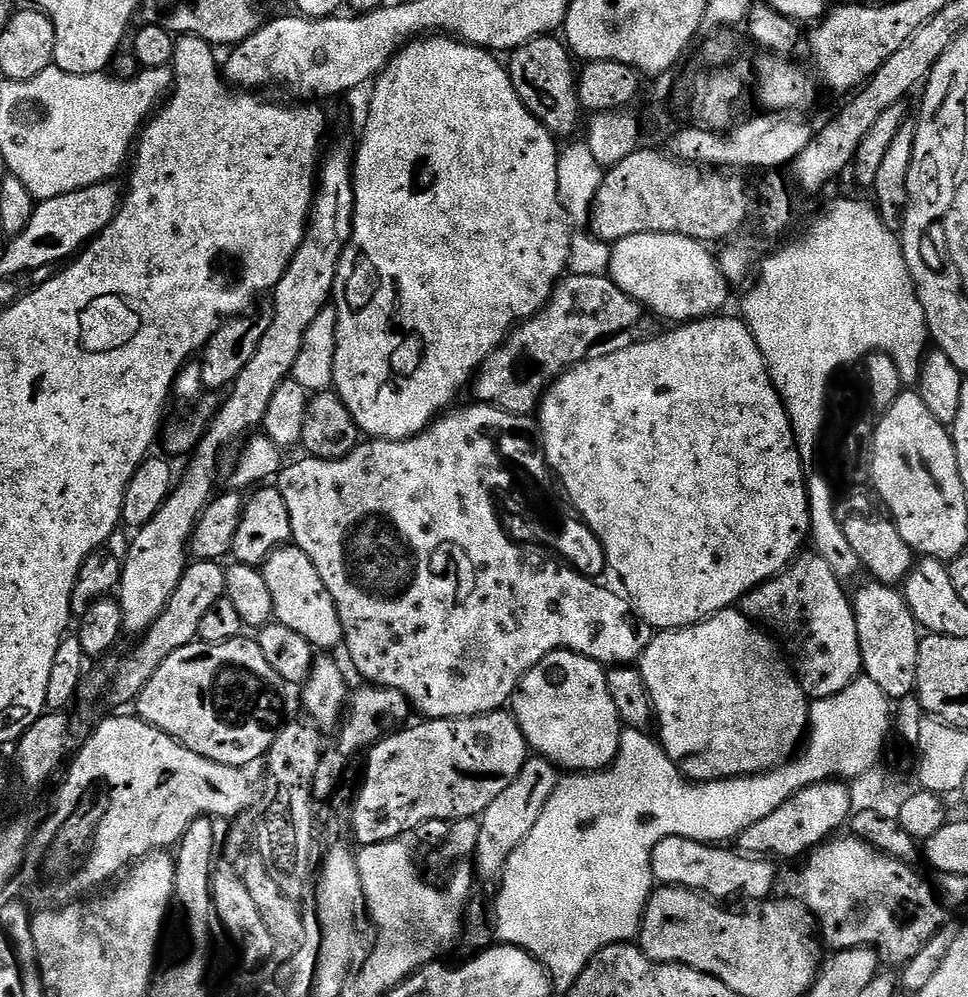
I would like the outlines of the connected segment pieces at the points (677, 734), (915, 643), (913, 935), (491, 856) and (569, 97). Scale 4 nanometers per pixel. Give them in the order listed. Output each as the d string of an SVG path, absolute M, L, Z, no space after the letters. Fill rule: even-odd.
M739 610L719 612L702 622L691 624L685 628L657 631L653 635L652 641L646 646L646 650L640 655L638 667L648 691L648 701L652 704L655 727L660 727L658 743L664 749L664 753L675 762L683 776L693 782L730 780L734 776L754 776L762 772L770 772L785 763L801 747L802 741L805 739L809 726L810 697L802 690L800 681L796 679L789 661L782 655L781 649L774 643L773 637L761 631Z
M875 580L868 582L852 598L855 624L858 630L861 669L866 676L871 678L872 682L877 683L878 688L886 694L889 701L898 702L915 693L918 650L922 639L920 627L899 589Z
M851 834L845 836L845 840L840 840L841 838L829 839L827 842L819 844L817 848L813 848L811 852L807 853L806 859L803 861L805 864L801 866L800 872L794 873L788 880L787 895L791 897L791 899L799 900L800 903L811 912L813 920L815 920L818 925L819 939L823 941L823 943L825 940L825 942L832 947L831 951L833 953L838 953L842 950L850 950L851 948L875 948L876 953L880 955L881 961L883 961L885 965L897 964L897 966L903 966L909 964L914 956L921 952L926 944L934 938L934 934L944 927L946 923L946 917L944 917L944 912L946 913L945 905L942 903L937 889L933 887L933 885L931 888L931 886L915 872L917 869L913 867L913 865L903 864L900 860L895 860L893 856L888 856L886 853L880 852L874 846L870 846L864 840L856 839L856 837Z
M533 755L522 766L522 770L518 770L518 778L514 778L514 782L510 782L510 786L506 786L506 790L502 790L502 794L498 794L490 806L486 806L484 815L479 817L480 837L474 853L474 868L479 875L481 872L484 876L499 877L503 873L510 854L514 854L526 834L534 830L534 822L538 822L542 810L546 810L546 802L550 802L550 794L554 794L557 783L556 765Z
M552 34L535 36L520 48L513 48L507 57L506 67L518 98L522 98L530 114L534 114L534 118L538 118L553 136L563 138L575 130L576 123L582 117L582 109L576 89L577 65L572 53L568 51L567 43L556 38Z

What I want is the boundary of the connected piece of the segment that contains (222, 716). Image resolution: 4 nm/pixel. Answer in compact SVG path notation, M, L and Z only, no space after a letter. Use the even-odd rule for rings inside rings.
M237 638L221 644L197 642L182 646L182 650L174 650L174 654L170 654L170 658L166 658L166 662L162 662L162 666L154 670L154 678L146 682L146 686L136 697L135 715L177 740L182 747L194 750L194 754L202 754L202 758L216 764L244 770L247 769L247 764L252 764L255 760L263 761L272 749L276 733L282 727L282 681L278 674L274 674L270 662L266 662L262 646L258 646L254 638L244 639Z

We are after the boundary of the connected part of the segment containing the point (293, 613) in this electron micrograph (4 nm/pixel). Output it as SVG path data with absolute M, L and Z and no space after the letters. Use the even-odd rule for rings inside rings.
M285 546L274 550L263 564L262 571L270 598L274 598L275 623L290 626L290 630L302 634L302 638L306 638L306 642L310 642L317 650L339 649L343 645L344 631L334 598L330 598L330 590L326 590L322 578L318 578L318 570L314 570L314 562L306 558L302 549Z

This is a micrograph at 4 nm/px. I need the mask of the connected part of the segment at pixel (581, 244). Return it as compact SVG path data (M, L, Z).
M586 142L572 144L568 149L558 155L558 198L566 210L568 220L577 229L573 231L570 242L570 258L568 259L568 272L574 276L608 276L608 267L612 257L612 249L603 244L598 237L592 235L588 228L588 219L592 213L592 203L604 181L605 169L591 153Z

